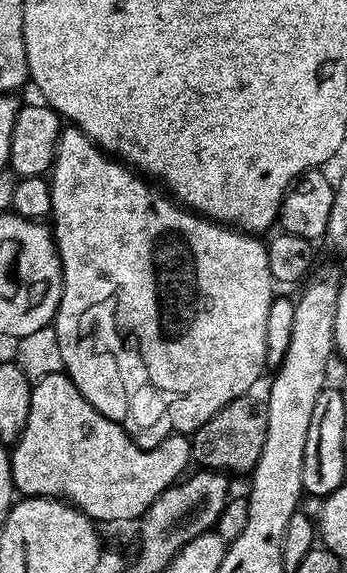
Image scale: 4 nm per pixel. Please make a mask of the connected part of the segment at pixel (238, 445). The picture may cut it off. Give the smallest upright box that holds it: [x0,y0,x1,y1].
[190,394,268,472]

